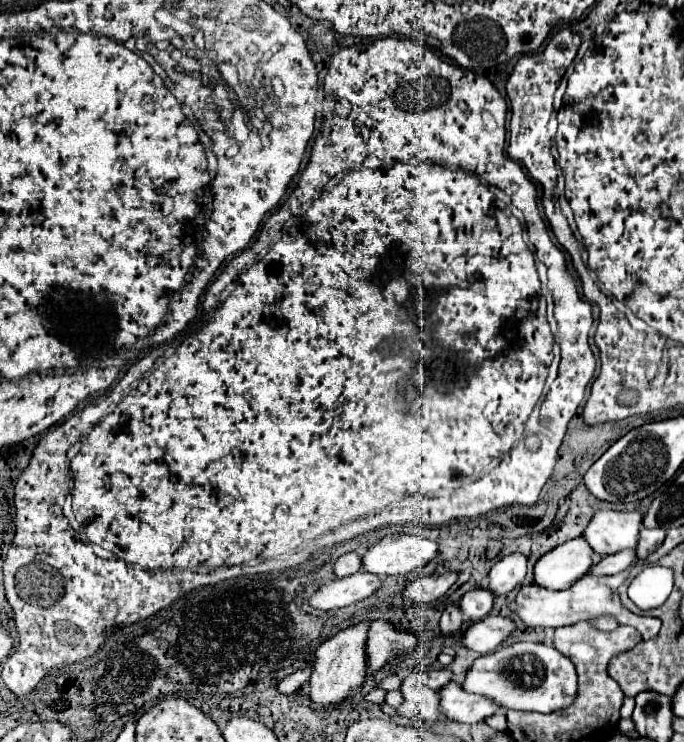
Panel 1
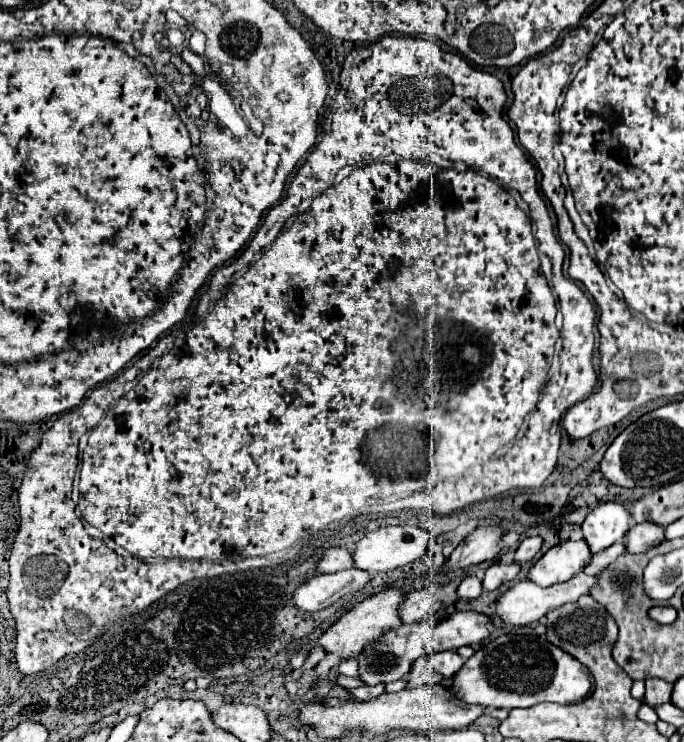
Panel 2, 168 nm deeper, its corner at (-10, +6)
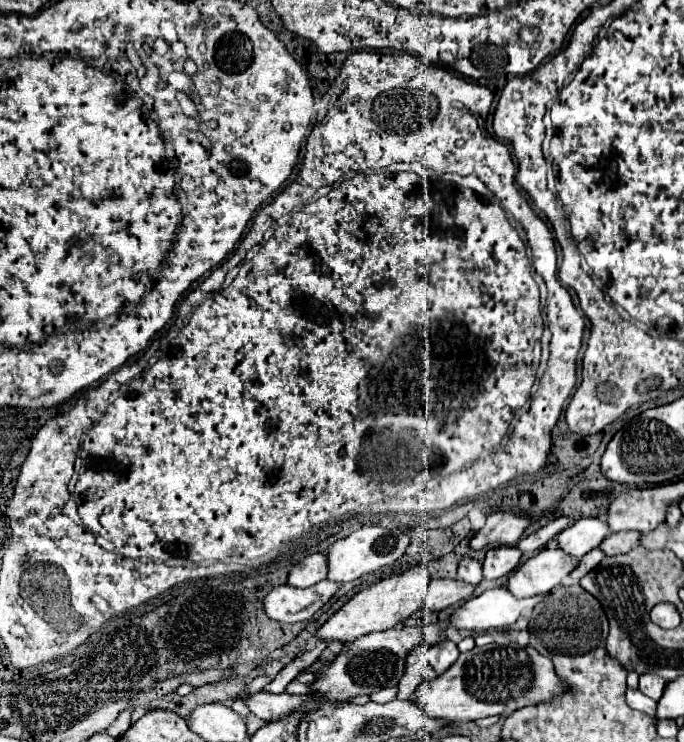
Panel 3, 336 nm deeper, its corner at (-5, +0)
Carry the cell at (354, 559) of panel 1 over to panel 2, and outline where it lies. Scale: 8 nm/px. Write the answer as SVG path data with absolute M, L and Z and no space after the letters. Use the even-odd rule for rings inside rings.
M329 548L325 550L321 562L319 562L319 572L339 572L339 570L347 570L351 568L351 550L347 548Z

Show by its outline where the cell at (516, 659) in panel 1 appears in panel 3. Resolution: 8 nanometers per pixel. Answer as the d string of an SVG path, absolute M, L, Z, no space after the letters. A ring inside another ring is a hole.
M514 642L508 644L486 644L486 646L476 646L468 652L462 652L458 660L444 672L442 676L436 676L434 680L424 680L416 688L416 704L430 716L432 720L446 720L446 722L470 722L470 720L480 720L486 716L500 716L500 714L510 714L514 710L520 710L524 706L540 704L552 700L558 692L562 692L562 684L554 672L554 666L548 658L540 656L532 646L518 646Z

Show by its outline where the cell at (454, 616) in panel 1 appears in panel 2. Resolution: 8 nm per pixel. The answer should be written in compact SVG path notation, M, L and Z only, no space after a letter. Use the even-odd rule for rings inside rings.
M469 576L465 578L459 588L457 588L457 598L465 598L465 600L475 600L481 594L481 578L479 576Z

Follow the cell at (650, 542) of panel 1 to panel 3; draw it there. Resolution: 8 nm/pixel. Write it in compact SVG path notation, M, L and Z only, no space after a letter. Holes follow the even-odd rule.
M624 530L624 532L612 532L610 536L606 536L606 540L602 540L600 546L606 556L616 556L616 554L630 552L634 546L638 546L638 540L640 540L640 532Z

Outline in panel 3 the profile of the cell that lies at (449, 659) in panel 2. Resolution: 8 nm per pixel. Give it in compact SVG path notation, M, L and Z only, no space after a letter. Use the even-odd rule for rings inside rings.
M444 640L442 644L430 644L428 648L428 660L432 664L432 668L436 670L436 674L446 672L458 658L460 650L452 640Z

